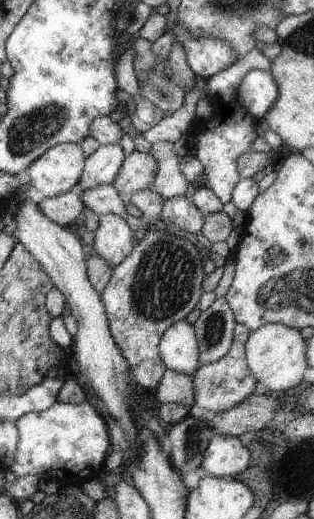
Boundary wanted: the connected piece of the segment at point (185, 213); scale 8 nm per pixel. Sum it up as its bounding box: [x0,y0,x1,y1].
[160,197,204,233]

